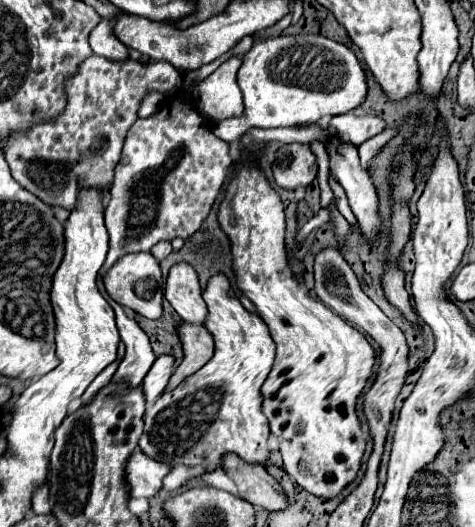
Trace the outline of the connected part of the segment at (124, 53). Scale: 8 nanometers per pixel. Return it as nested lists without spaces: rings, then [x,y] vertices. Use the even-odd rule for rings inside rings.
[[[101,19],[101,23],[91,31],[89,43],[93,53],[105,59],[129,59],[129,49],[113,35],[113,27],[107,19]]]

